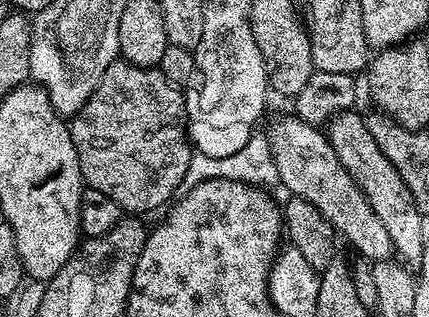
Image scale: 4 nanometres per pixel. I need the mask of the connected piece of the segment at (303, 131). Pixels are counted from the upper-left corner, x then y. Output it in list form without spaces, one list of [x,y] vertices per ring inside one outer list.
[[[289,117],[280,119],[267,132],[269,145],[272,147],[274,164],[277,166],[279,186],[284,186],[289,196],[305,199],[330,221],[332,230],[341,240],[344,239],[354,250],[368,261],[388,261],[394,252],[390,233],[374,213],[370,201],[361,193],[360,186],[352,180],[350,173],[338,161],[332,143],[327,134],[311,123]]]

